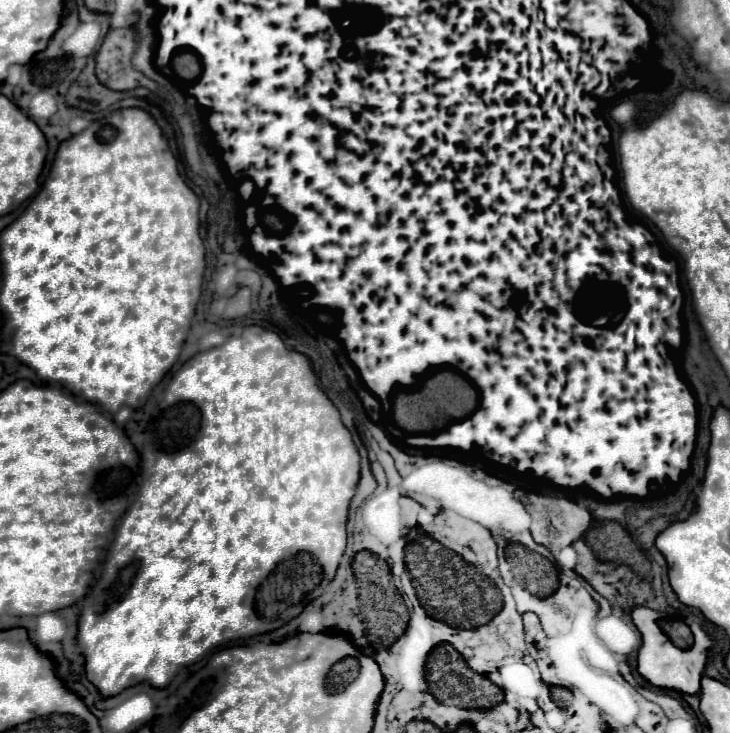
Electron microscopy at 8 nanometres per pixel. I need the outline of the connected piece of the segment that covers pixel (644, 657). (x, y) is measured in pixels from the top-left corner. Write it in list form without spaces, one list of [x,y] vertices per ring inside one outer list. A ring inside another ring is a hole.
[[[634,606],[630,610],[632,622],[636,624],[636,628],[642,634],[642,646],[638,650],[636,656],[636,670],[640,676],[644,676],[650,684],[658,686],[658,688],[668,688],[668,690],[676,690],[682,694],[698,694],[700,692],[700,678],[706,666],[706,650],[712,644],[710,636],[704,634],[704,630],[694,622],[692,616],[686,616],[684,622],[690,626],[692,636],[694,636],[694,644],[688,650],[680,650],[676,648],[670,638],[660,630],[658,622],[658,612],[654,612],[652,608],[646,606]]]

